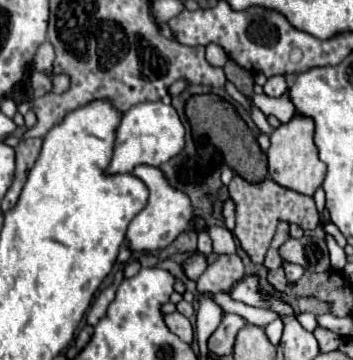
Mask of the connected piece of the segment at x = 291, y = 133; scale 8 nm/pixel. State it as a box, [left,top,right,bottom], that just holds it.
[267,114,325,196]

